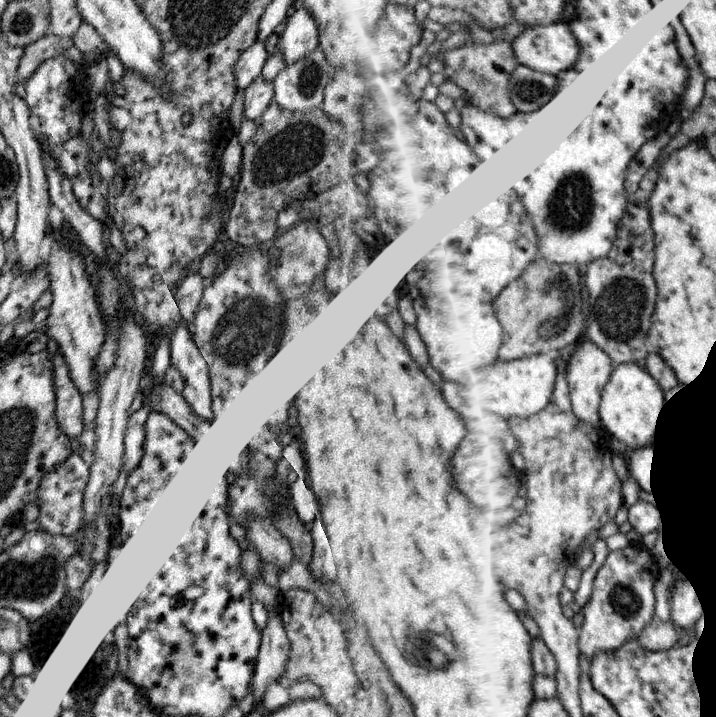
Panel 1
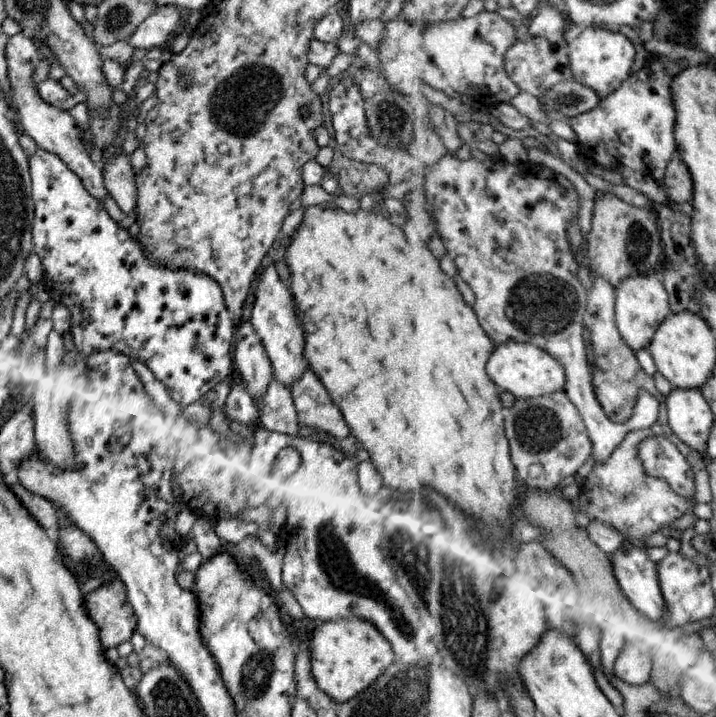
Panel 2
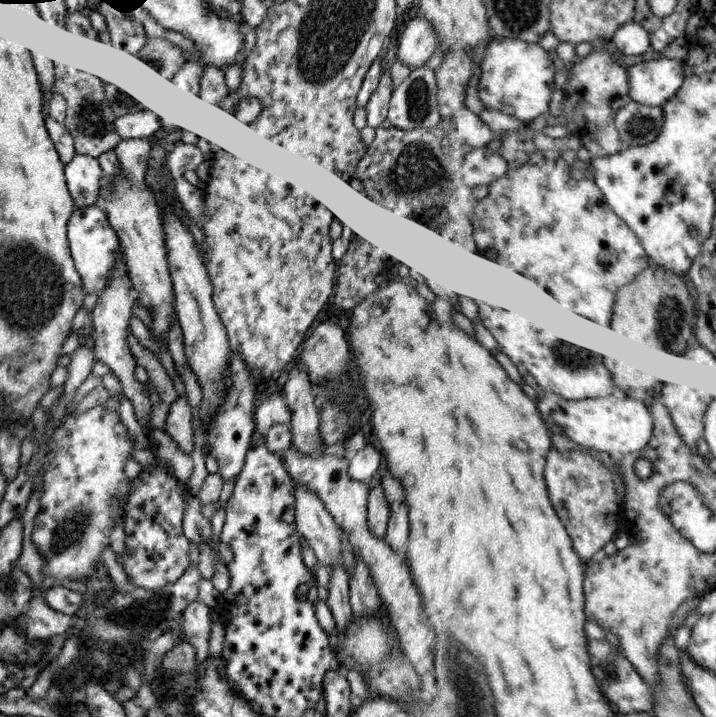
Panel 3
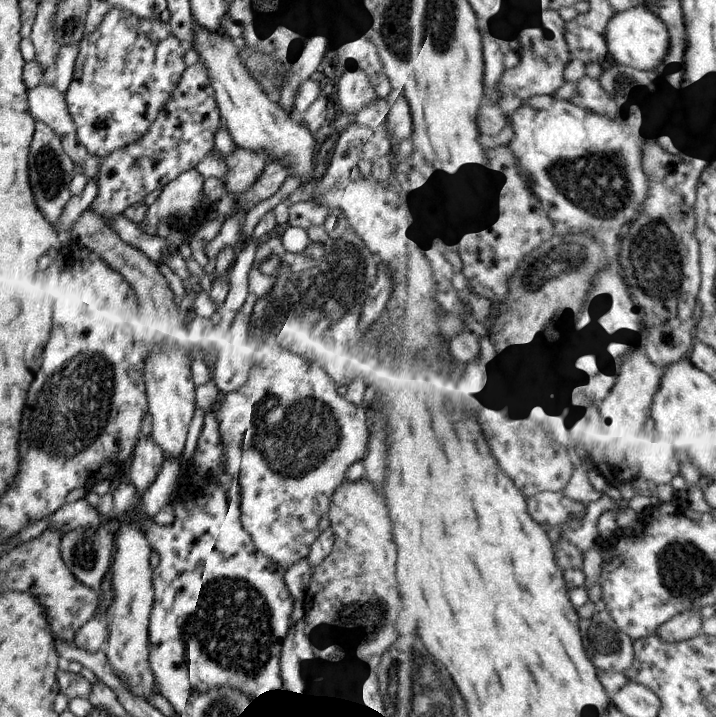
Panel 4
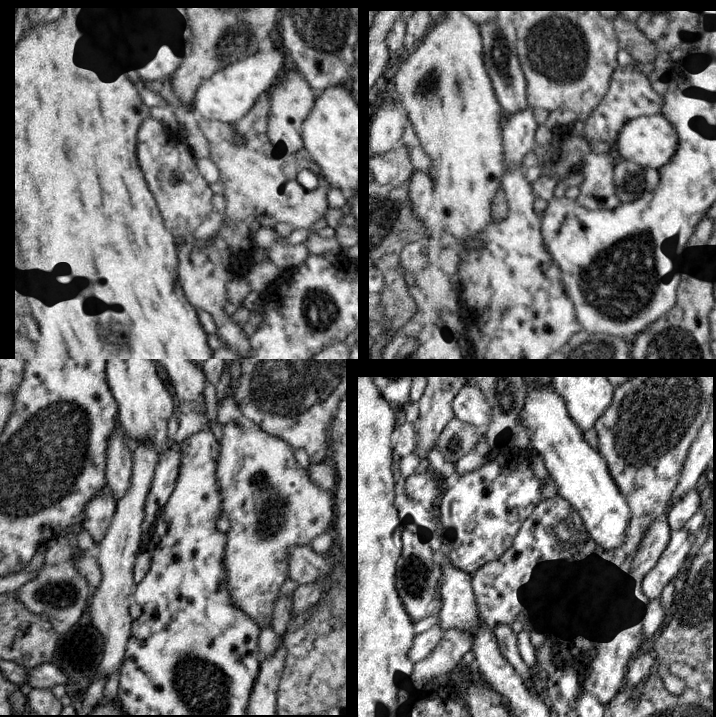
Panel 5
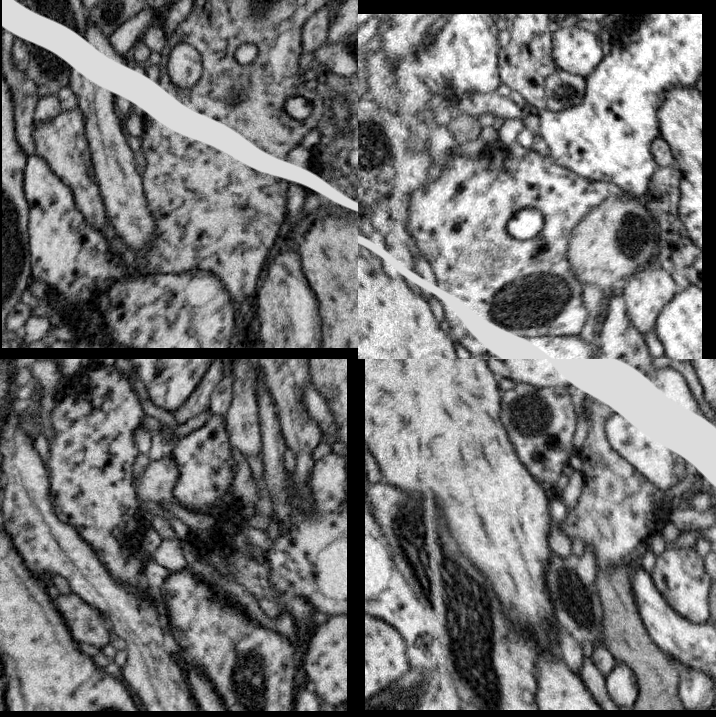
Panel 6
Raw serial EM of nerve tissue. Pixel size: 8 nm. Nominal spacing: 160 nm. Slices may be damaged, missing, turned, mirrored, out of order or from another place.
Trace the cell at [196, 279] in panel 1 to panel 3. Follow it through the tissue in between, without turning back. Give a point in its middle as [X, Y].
[303, 423]

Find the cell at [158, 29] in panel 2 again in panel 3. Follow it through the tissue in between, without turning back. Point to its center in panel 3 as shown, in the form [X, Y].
[140, 126]

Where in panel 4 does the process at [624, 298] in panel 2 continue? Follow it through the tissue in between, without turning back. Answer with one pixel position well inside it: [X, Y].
[629, 405]

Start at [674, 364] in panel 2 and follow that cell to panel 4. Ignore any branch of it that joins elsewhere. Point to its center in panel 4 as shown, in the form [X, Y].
[692, 411]

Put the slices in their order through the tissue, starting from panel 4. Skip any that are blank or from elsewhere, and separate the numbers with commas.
4, 5, 1, 3, 6, 2

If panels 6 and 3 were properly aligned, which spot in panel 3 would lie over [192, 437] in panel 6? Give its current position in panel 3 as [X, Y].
[243, 494]

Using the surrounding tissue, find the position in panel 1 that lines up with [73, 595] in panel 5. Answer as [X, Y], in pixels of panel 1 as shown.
[44, 586]

